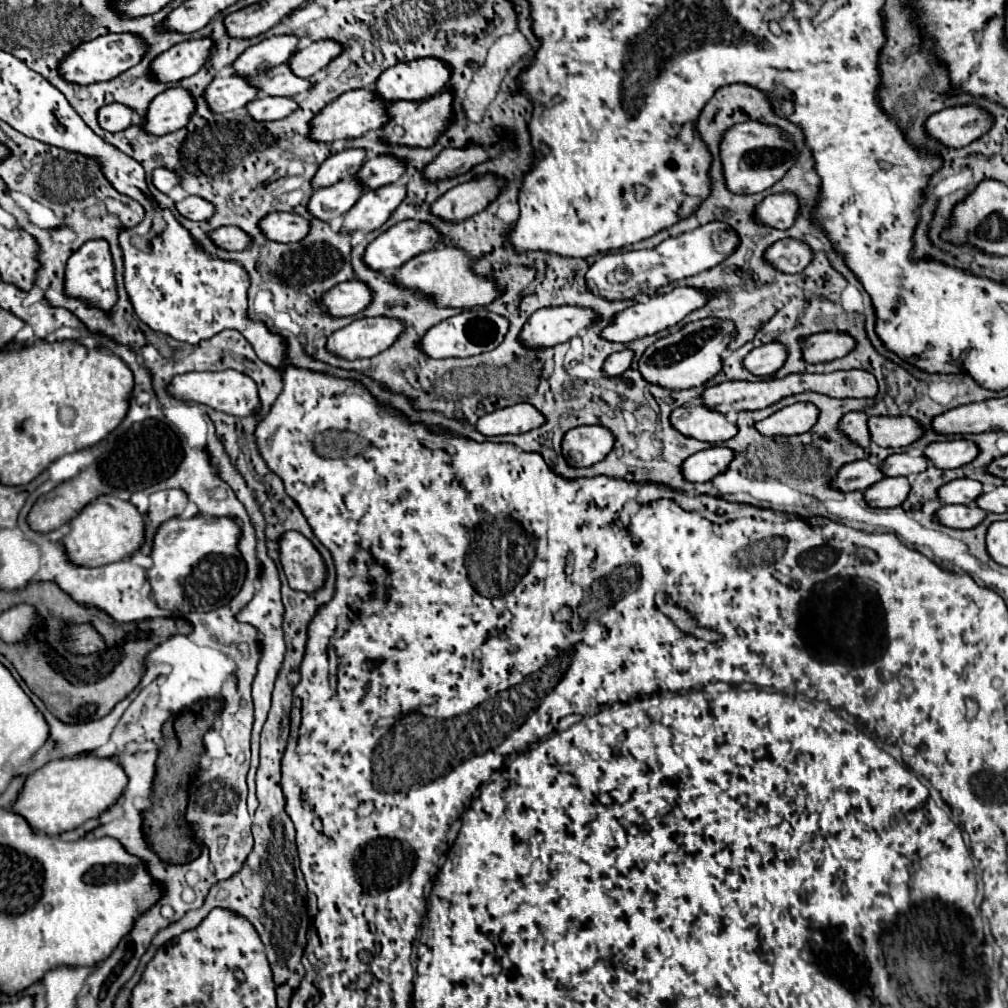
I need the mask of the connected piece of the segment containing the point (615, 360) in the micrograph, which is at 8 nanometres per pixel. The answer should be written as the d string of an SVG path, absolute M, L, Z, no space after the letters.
M623 349L623 351L617 351L617 353L613 353L613 355L609 355L607 357L607 361L605 361L605 371L607 371L607 375L613 375L613 377L617 377L617 375L621 375L625 369L629 369L629 365L631 365L631 361L633 361L633 357L635 357L635 353L631 351L631 349Z

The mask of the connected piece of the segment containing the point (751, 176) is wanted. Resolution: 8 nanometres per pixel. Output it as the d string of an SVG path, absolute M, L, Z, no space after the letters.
M745 121L733 125L721 143L721 161L727 179L727 187L733 193L761 193L773 187L783 175L797 163L799 151L785 131L777 125L767 125L759 121Z

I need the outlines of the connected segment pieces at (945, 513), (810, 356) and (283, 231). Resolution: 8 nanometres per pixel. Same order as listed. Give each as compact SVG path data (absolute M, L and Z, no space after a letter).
M943 505L941 511L937 511L937 521L953 527L953 529L973 529L977 527L983 519L987 517L987 513L977 505Z
M823 331L811 335L803 343L803 357L807 363L821 363L845 357L857 345L855 337L843 331Z
M273 213L261 221L265 235L279 243L297 243L311 231L311 221L295 213Z

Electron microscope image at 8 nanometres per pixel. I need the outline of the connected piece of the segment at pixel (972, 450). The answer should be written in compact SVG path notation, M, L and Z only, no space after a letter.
M969 439L937 441L925 449L925 457L941 469L957 469L971 463L979 455L979 447Z

